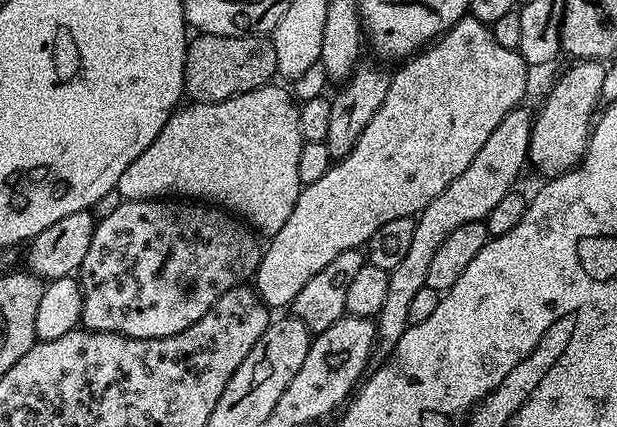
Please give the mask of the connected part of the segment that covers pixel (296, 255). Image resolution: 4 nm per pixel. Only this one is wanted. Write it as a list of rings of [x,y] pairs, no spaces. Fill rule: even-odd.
[[[472,17],[458,21],[450,31],[434,39],[416,55],[410,55],[398,67],[401,68],[397,72],[395,70],[392,72],[387,97],[383,97],[383,105],[379,105],[379,113],[375,113],[375,117],[371,117],[371,125],[367,125],[367,129],[363,129],[363,137],[359,137],[355,149],[351,149],[351,153],[347,153],[340,161],[334,162],[329,172],[323,177],[319,177],[319,181],[302,186],[299,197],[295,201],[295,209],[291,209],[291,217],[287,217],[287,225],[283,225],[283,229],[279,229],[279,233],[275,233],[268,240],[269,247],[267,243],[255,276],[255,290],[258,297],[265,302],[266,307],[270,309],[288,308],[299,293],[299,289],[303,289],[303,285],[307,285],[307,281],[311,281],[311,277],[315,277],[315,273],[319,273],[319,269],[331,265],[331,261],[335,261],[335,257],[339,257],[339,253],[364,248],[372,235],[382,229],[383,225],[387,225],[389,221],[420,215],[423,208],[431,201],[435,201],[435,197],[439,197],[439,193],[443,193],[443,189],[447,189],[447,185],[451,185],[451,181],[455,181],[455,177],[459,177],[459,173],[463,173],[463,169],[467,169],[467,165],[471,165],[471,161],[475,161],[475,153],[479,153],[479,149],[483,149],[483,144],[487,141],[487,137],[491,137],[491,132],[499,126],[499,121],[503,121],[503,117],[507,117],[507,113],[511,113],[511,109],[522,106],[524,99],[521,98],[524,97],[525,90],[529,87],[529,74],[531,74],[530,68],[521,57],[520,50],[503,49],[503,45],[499,45],[499,41],[495,41],[492,30],[486,24]]]

